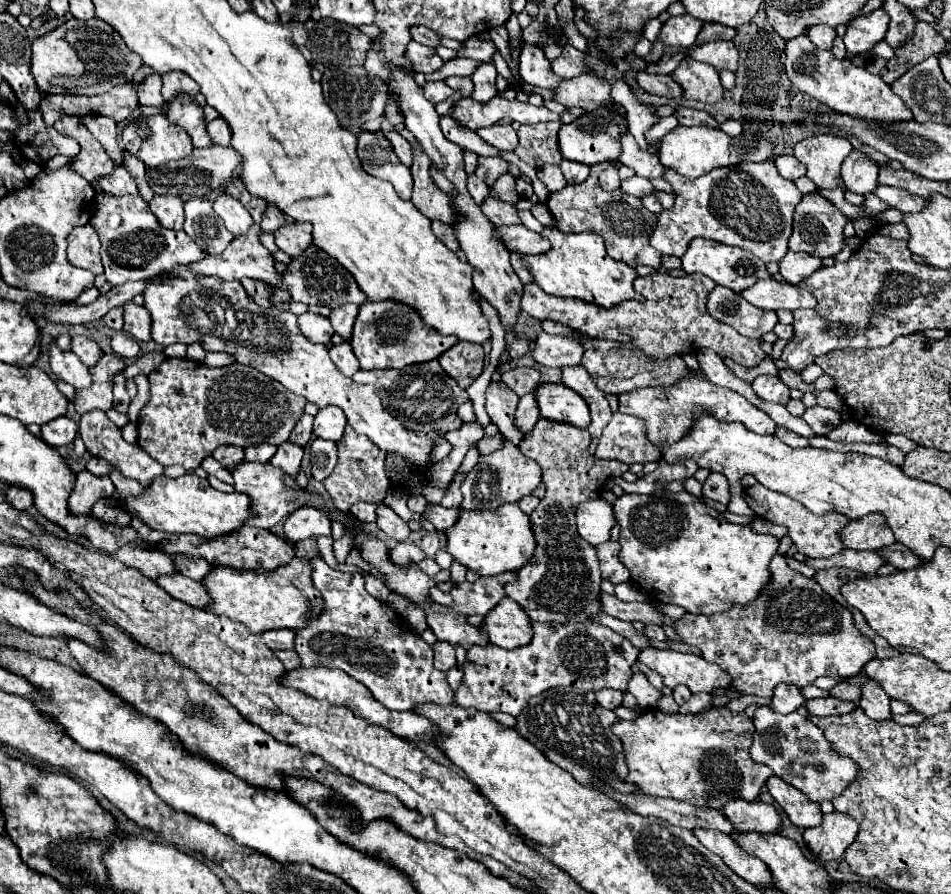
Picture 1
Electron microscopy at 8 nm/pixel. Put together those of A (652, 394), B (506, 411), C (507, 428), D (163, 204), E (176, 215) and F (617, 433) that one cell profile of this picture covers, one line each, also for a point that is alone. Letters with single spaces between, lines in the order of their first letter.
A
B C
D E
F

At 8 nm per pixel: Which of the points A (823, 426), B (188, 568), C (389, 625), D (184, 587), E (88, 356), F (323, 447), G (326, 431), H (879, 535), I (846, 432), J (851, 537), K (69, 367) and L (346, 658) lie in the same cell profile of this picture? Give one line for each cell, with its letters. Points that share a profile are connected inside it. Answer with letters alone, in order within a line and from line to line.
A
B
C L
D
E
F
G
H J
I
K

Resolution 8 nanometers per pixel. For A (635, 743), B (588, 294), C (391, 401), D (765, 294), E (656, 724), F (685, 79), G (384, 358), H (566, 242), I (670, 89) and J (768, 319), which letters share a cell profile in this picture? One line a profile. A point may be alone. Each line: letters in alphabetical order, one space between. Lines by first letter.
A E
B H
C
D
F
G
I
J

